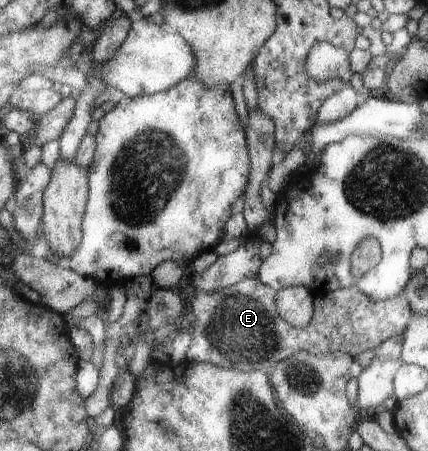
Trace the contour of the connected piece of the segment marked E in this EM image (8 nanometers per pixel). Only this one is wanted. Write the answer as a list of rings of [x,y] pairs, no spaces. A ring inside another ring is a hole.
[[[244,279],[231,287],[213,293],[207,293],[197,287],[194,289],[196,290],[195,298],[186,306],[195,316],[195,325],[190,329],[193,333],[193,342],[186,360],[192,363],[210,363],[239,371],[264,371],[264,374],[267,375],[271,375],[277,364],[292,357],[298,350],[310,351],[315,355],[343,350],[355,355],[360,354],[363,350],[376,349],[378,344],[387,338],[401,335],[410,315],[408,301],[402,291],[392,298],[373,301],[355,289],[355,286],[349,286],[323,294],[315,294],[314,304],[316,307],[309,325],[293,327],[277,311],[277,290],[260,282],[259,279]]]

